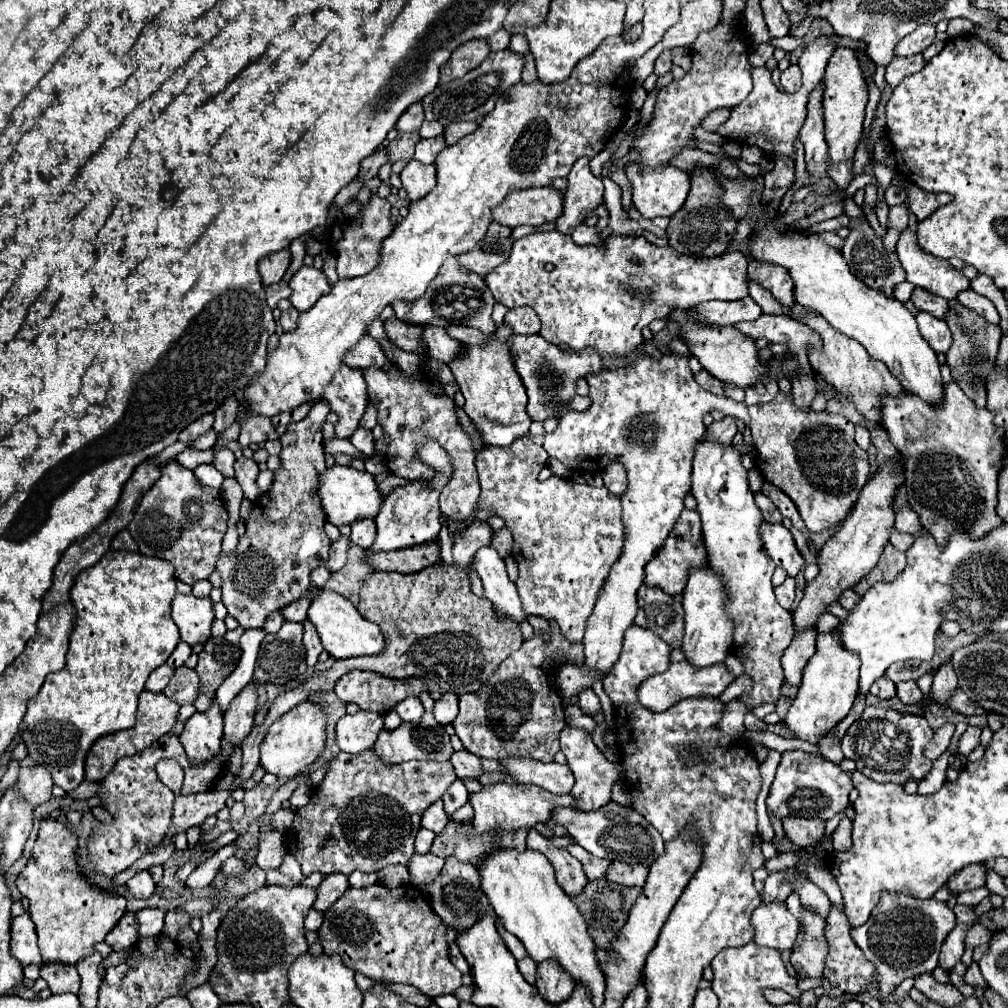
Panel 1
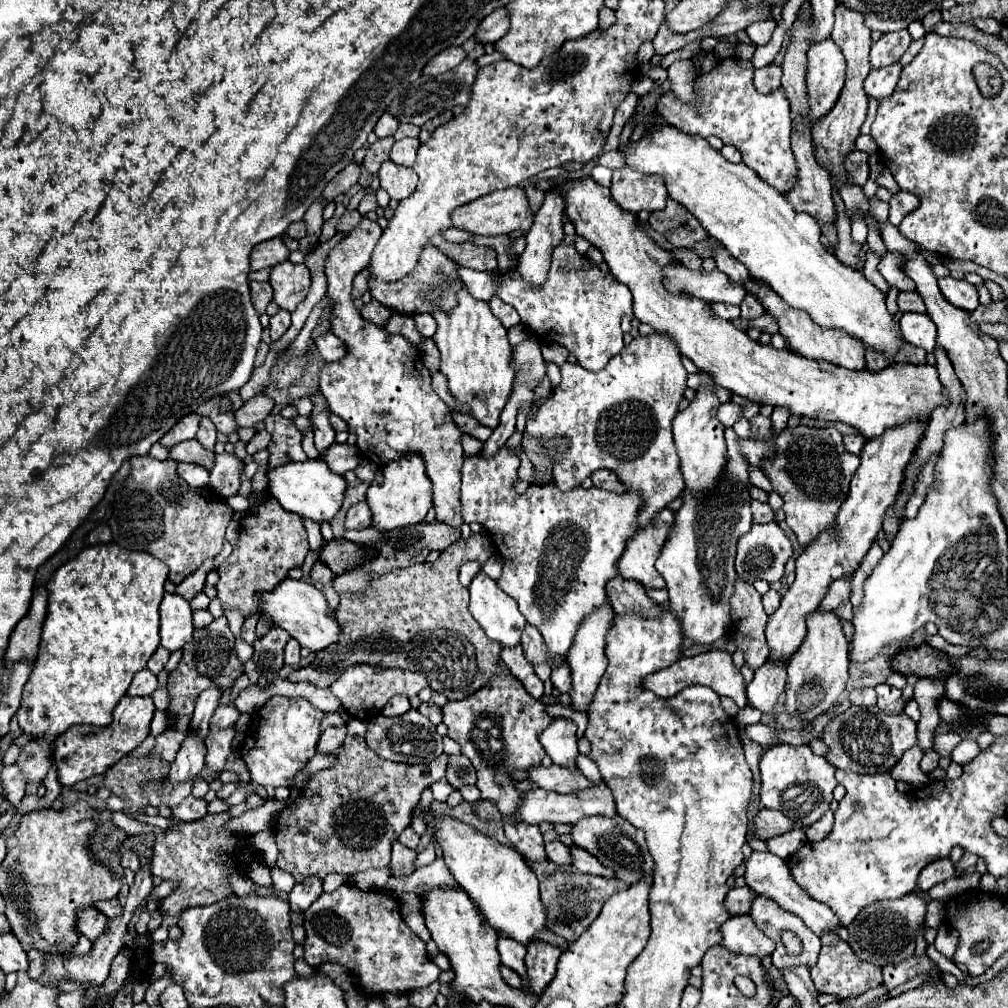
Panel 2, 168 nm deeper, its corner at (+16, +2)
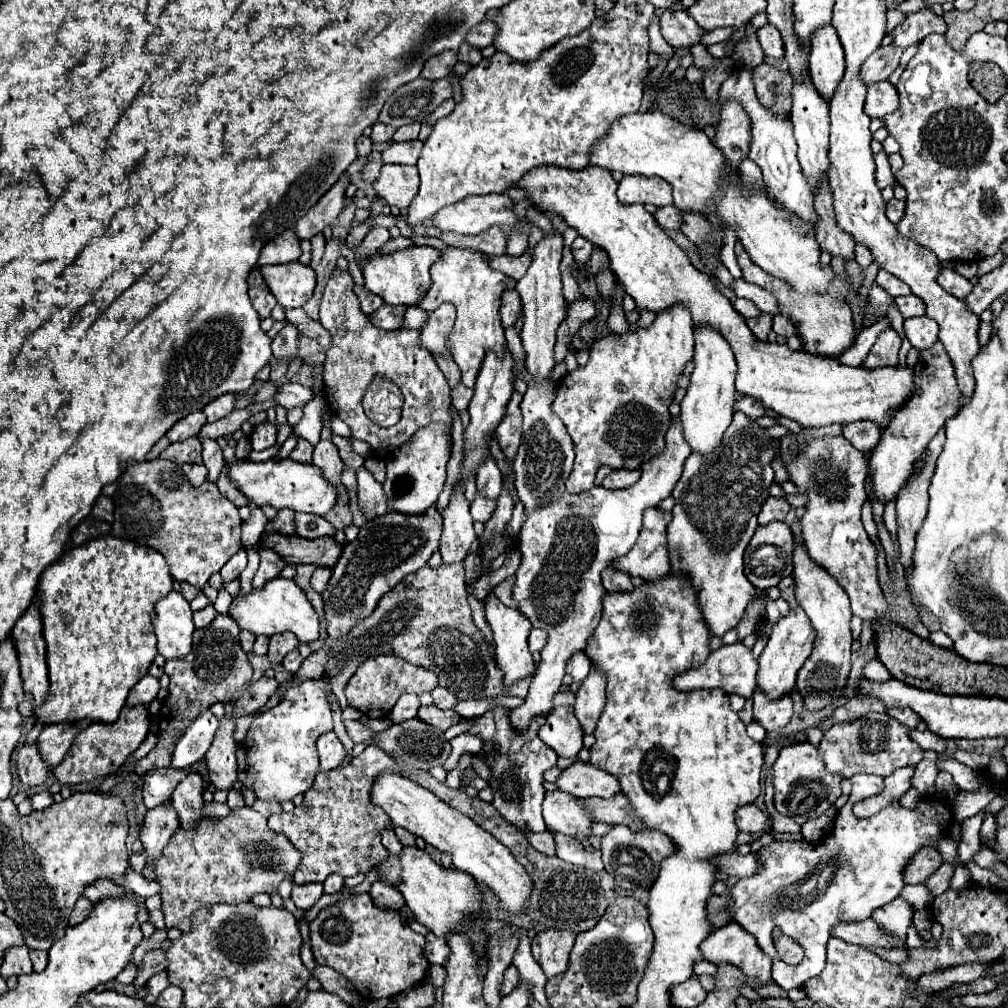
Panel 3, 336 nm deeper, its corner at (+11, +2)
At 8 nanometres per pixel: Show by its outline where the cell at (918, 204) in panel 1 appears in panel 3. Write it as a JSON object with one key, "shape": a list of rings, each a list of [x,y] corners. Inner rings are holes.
{"shape":[[[893,198],[893,200],[889,200],[889,202],[885,204],[885,214],[887,214],[887,218],[889,218],[893,224],[897,224],[897,222],[901,220],[903,212],[905,212],[905,202],[901,202],[901,200],[897,200],[897,198]]]}

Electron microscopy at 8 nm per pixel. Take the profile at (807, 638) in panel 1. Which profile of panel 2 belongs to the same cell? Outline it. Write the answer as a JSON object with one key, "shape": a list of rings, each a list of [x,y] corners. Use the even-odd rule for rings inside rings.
{"shape":[[[768,660],[748,684],[748,700],[760,712],[772,712],[786,684],[786,660]]]}

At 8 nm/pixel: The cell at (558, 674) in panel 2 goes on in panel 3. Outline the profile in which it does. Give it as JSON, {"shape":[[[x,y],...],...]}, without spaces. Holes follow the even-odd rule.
{"shape":[[[583,650],[573,654],[573,658],[569,658],[569,662],[567,662],[567,674],[571,674],[575,682],[583,682],[587,678],[589,670],[591,670],[591,660],[587,658],[587,654]]]}

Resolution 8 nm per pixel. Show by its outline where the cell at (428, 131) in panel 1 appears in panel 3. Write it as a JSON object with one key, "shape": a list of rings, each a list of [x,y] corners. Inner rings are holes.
{"shape":[[[413,122],[413,124],[407,124],[407,126],[401,126],[395,136],[393,136],[393,142],[407,142],[407,140],[415,140],[419,134],[419,122]]]}

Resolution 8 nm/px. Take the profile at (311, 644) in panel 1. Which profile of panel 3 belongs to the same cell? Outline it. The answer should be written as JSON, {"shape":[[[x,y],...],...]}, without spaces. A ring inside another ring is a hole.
{"shape":[[[293,650],[293,652],[289,652],[285,658],[283,658],[283,668],[287,670],[287,672],[291,672],[291,674],[295,674],[297,670],[299,670],[299,666],[301,666],[301,662],[303,662],[303,658],[301,658],[301,654],[299,654],[299,650]]]}

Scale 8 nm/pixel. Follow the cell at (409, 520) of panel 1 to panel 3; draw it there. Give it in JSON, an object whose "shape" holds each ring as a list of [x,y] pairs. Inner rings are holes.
{"shape":[[[433,424],[433,426],[425,426],[425,428],[417,430],[417,434],[413,434],[413,438],[405,446],[399,446],[387,460],[387,480],[383,484],[383,490],[387,496],[389,508],[403,512],[403,514],[423,514],[427,508],[431,508],[443,490],[445,476],[447,476],[445,466],[447,466],[449,458],[451,458],[451,434],[449,434],[447,426]]]}

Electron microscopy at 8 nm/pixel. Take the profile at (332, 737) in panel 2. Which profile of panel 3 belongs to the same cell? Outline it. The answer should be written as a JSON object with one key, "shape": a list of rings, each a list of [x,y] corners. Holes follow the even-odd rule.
{"shape":[[[327,732],[327,734],[319,736],[317,752],[319,752],[321,770],[325,770],[325,772],[337,768],[345,760],[345,756],[347,756],[347,752],[345,752],[345,748],[343,748],[343,744],[337,738],[335,732]]]}

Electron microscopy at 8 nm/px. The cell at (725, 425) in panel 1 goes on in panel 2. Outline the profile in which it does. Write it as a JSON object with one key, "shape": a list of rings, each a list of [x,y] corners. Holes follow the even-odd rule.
{"shape":[[[732,402],[722,404],[718,408],[718,414],[716,414],[716,418],[724,424],[724,428],[730,428],[740,416],[742,416],[742,408],[738,404],[732,404]]]}

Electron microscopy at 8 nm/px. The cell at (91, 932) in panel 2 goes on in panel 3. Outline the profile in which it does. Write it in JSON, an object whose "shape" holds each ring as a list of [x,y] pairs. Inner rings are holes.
{"shape":[[[81,896],[73,908],[73,914],[69,916],[69,924],[81,924],[89,916],[91,908],[93,908],[93,904],[85,896]]]}

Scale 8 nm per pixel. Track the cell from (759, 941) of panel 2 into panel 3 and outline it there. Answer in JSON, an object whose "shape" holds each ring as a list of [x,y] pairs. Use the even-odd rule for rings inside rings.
{"shape":[[[729,922],[723,928],[713,930],[699,948],[703,960],[737,966],[745,978],[755,982],[755,986],[771,982],[771,960],[761,952],[757,940],[737,922]]]}

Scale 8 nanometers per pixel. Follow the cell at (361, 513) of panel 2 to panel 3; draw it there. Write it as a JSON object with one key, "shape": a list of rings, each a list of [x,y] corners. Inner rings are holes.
{"shape":[[[363,466],[357,470],[357,482],[359,482],[359,508],[367,516],[367,520],[377,518],[387,512],[387,502],[385,502],[385,492],[383,486],[373,478],[373,474]]]}

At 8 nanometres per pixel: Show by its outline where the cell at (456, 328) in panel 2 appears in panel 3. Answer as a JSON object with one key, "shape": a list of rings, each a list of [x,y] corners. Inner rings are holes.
{"shape":[[[445,246],[441,250],[439,260],[431,266],[431,288],[427,296],[417,304],[424,310],[433,310],[443,302],[451,302],[457,308],[455,328],[449,338],[449,348],[453,360],[461,368],[461,382],[469,388],[475,386],[475,378],[483,364],[483,356],[487,350],[493,350],[499,358],[505,354],[505,330],[501,326],[499,306],[501,292],[505,290],[505,274],[497,272],[489,266],[489,256],[479,250],[465,250],[455,246]]]}

